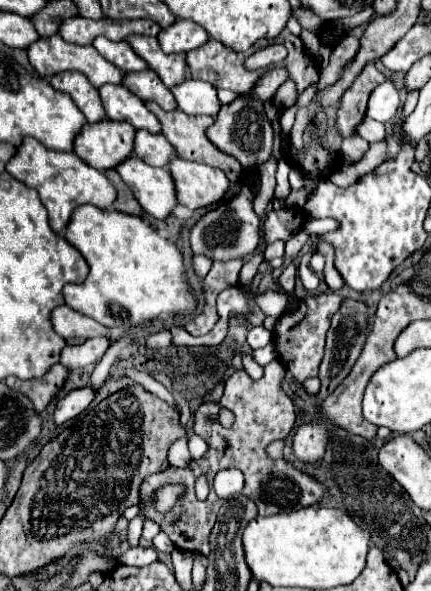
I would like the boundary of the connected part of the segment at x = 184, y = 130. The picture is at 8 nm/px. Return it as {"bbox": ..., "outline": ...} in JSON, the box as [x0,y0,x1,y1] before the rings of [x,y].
{"bbox":[145,100,241,182],"outline":[[[145,100],[145,106],[159,118],[161,122],[161,134],[169,140],[169,144],[175,148],[177,156],[183,160],[193,160],[193,162],[201,162],[201,164],[209,164],[215,166],[219,170],[223,170],[227,174],[227,178],[231,182],[241,182],[241,166],[237,164],[237,160],[233,160],[231,156],[225,156],[223,152],[219,152],[205,136],[205,128],[209,128],[209,124],[213,124],[213,116],[189,116],[181,110],[163,110],[159,104]]]}

